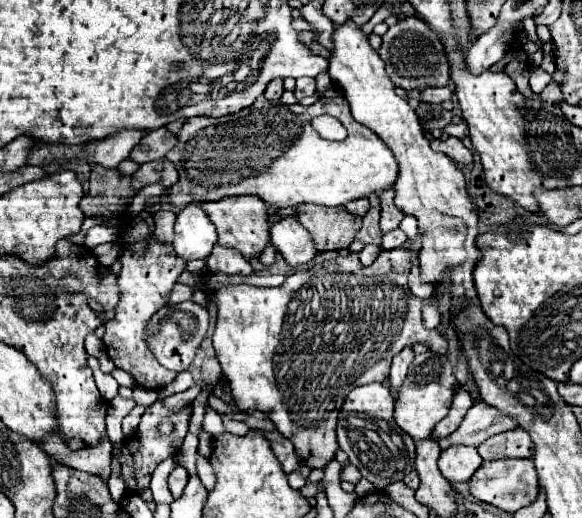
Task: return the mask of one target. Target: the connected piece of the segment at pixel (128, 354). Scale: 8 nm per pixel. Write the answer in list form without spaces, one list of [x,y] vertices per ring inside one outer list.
[[[147,236],[141,242],[125,244],[121,252],[123,254],[119,254],[119,262],[123,268],[117,276],[119,304],[115,306],[115,316],[105,324],[103,344],[115,366],[129,372],[137,384],[141,384],[143,388],[161,390],[163,386],[171,384],[177,374],[173,374],[173,370],[165,370],[149,352],[145,344],[145,324],[159,308],[167,304],[171,288],[175,286],[179,274],[185,270],[185,260],[175,256],[171,244],[159,242],[155,236]]]

